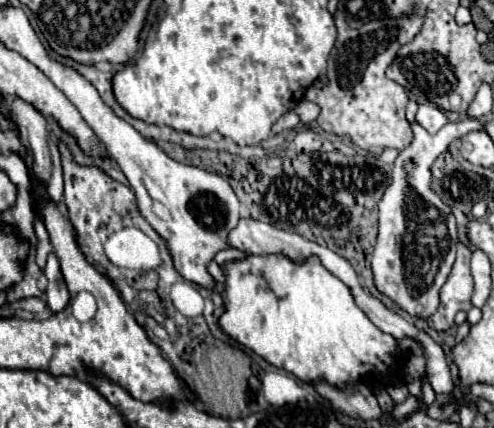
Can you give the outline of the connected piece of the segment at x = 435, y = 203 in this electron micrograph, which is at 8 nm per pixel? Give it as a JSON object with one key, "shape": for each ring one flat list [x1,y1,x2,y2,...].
{"shape":[[463,118,459,122,449,122,437,134,429,134,417,122,411,122,411,128,413,128,415,138,411,146,399,152,397,160,393,162,393,182,379,202,379,236,377,236,377,246,373,252,371,268,375,276,375,286,379,288,379,292,395,300,413,318,427,320,439,308,439,294,455,264,455,252,457,252,457,240,459,240,457,228,455,228,455,216,451,214,451,208,443,204,441,198,429,186,431,184,431,164,435,162,439,154,443,154,449,148,453,140,469,134,471,130,477,130,477,120]]}

